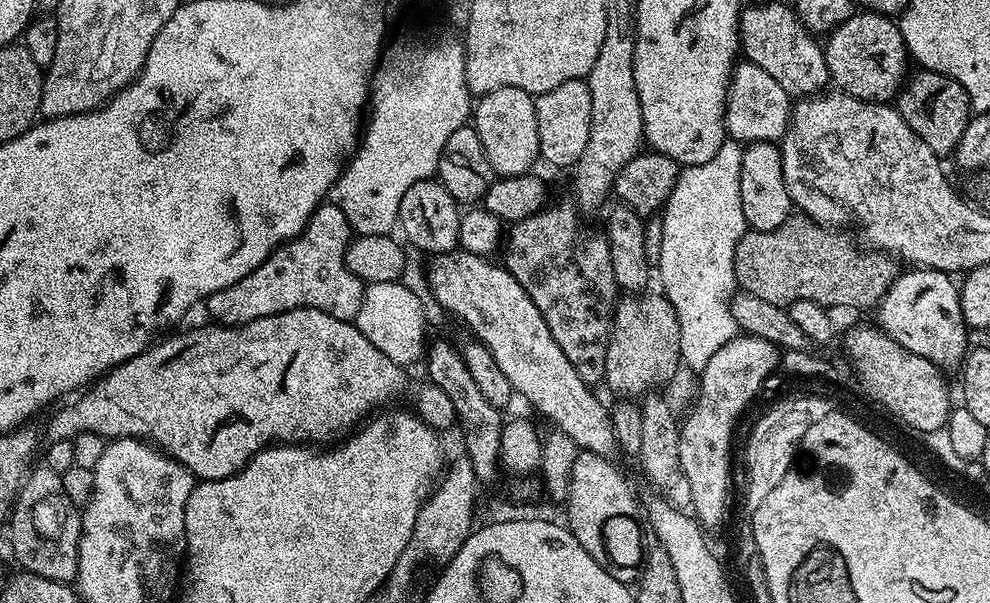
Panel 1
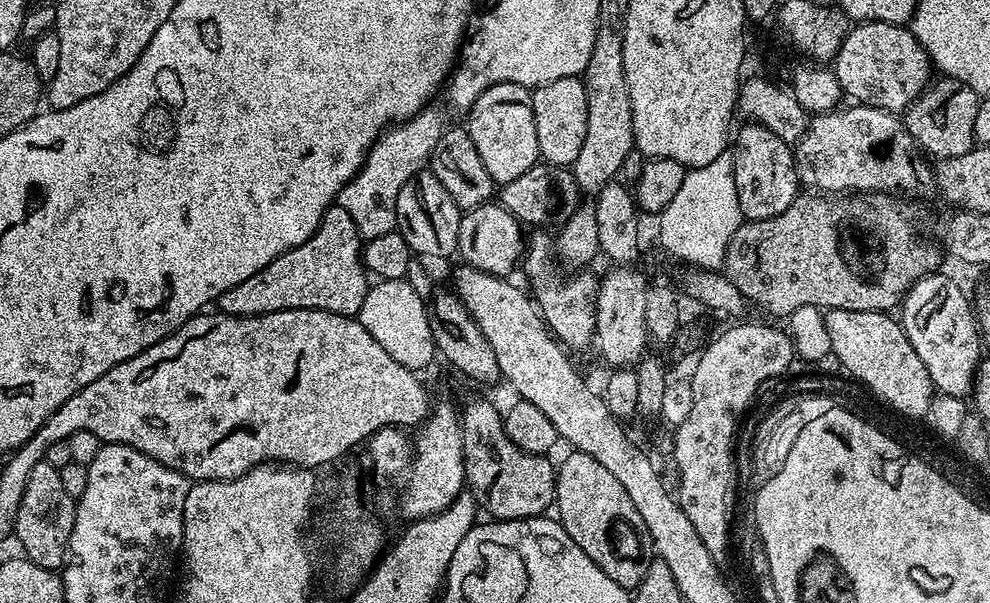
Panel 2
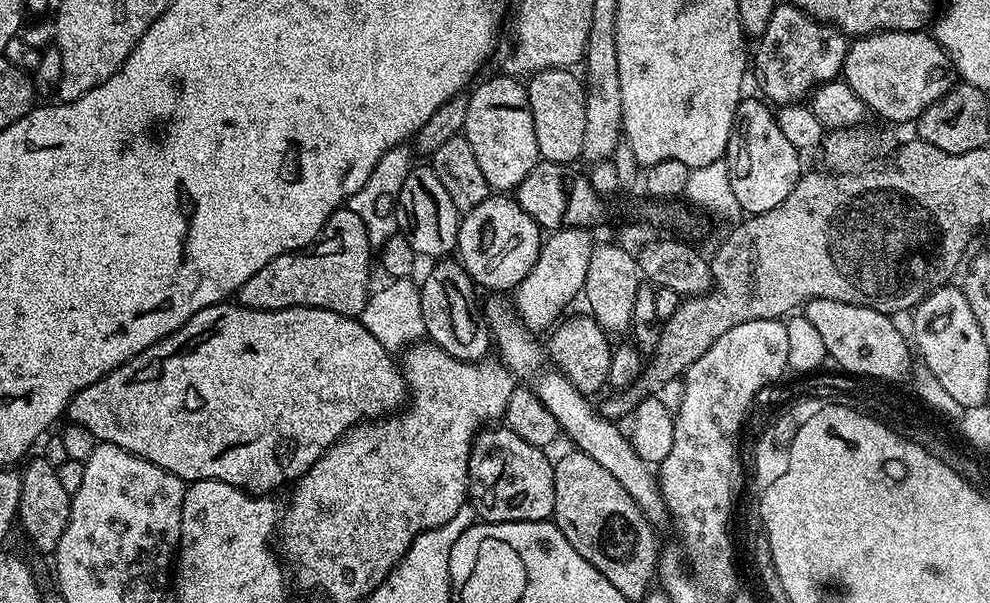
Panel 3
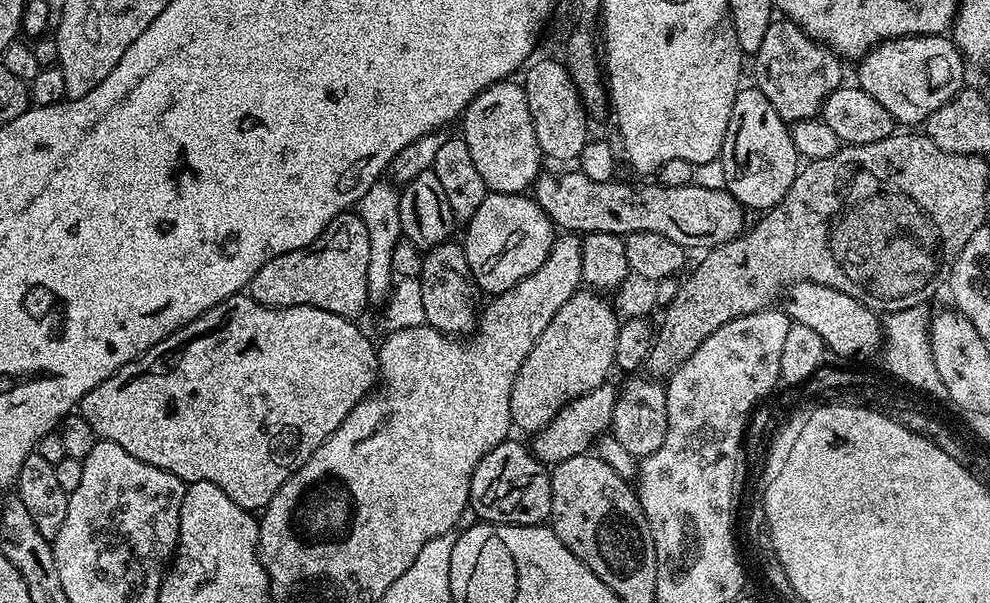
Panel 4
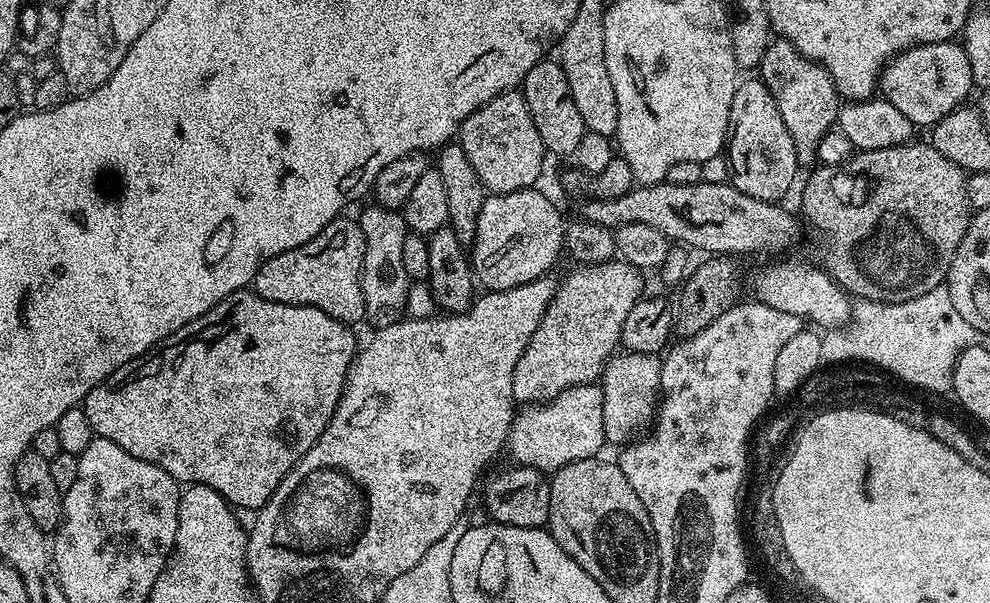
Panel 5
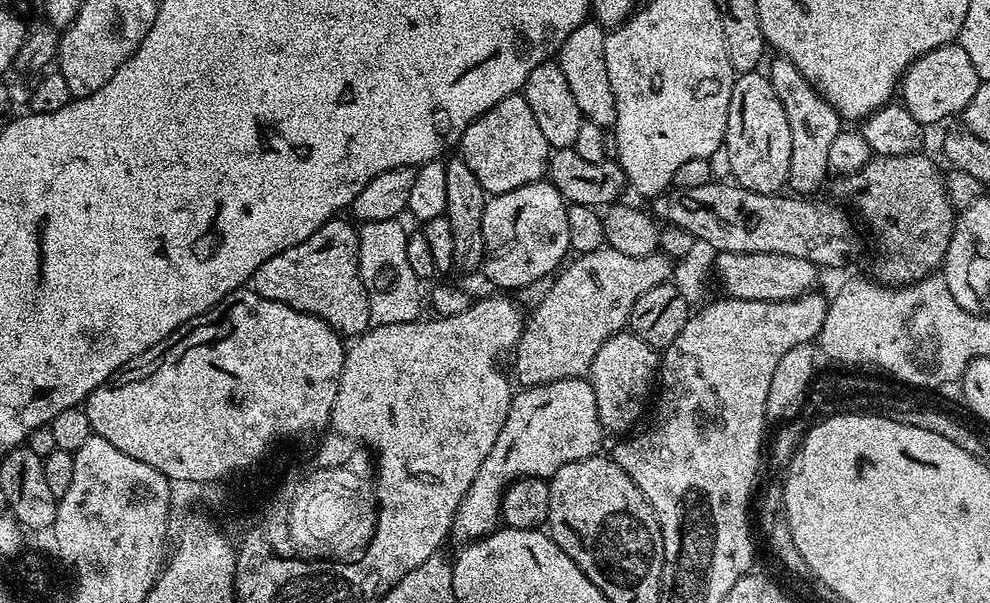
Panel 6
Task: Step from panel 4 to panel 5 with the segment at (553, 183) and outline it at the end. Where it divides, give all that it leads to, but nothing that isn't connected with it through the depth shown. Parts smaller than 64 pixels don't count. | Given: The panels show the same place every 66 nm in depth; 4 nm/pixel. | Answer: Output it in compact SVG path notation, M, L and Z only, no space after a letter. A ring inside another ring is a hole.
M701 180L699 184L678 186L677 184L641 184L633 186L621 196L612 196L609 200L599 198L585 199L579 215L591 223L613 230L626 226L627 223L641 223L654 226L660 230L669 242L675 242L689 250L701 248L704 254L737 254L736 252L784 252L800 236L801 221L791 216L779 203L770 200L750 198L750 194L742 194L731 182L712 184L709 180Z

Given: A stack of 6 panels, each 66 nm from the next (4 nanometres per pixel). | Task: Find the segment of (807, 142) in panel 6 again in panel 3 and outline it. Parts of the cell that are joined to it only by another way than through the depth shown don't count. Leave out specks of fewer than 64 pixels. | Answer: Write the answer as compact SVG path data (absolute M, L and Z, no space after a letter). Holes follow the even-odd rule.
M791 2L777 3L770 23L754 44L754 72L756 68L763 99L776 106L807 101L819 84L843 73L849 43L849 37L834 25L816 20Z

